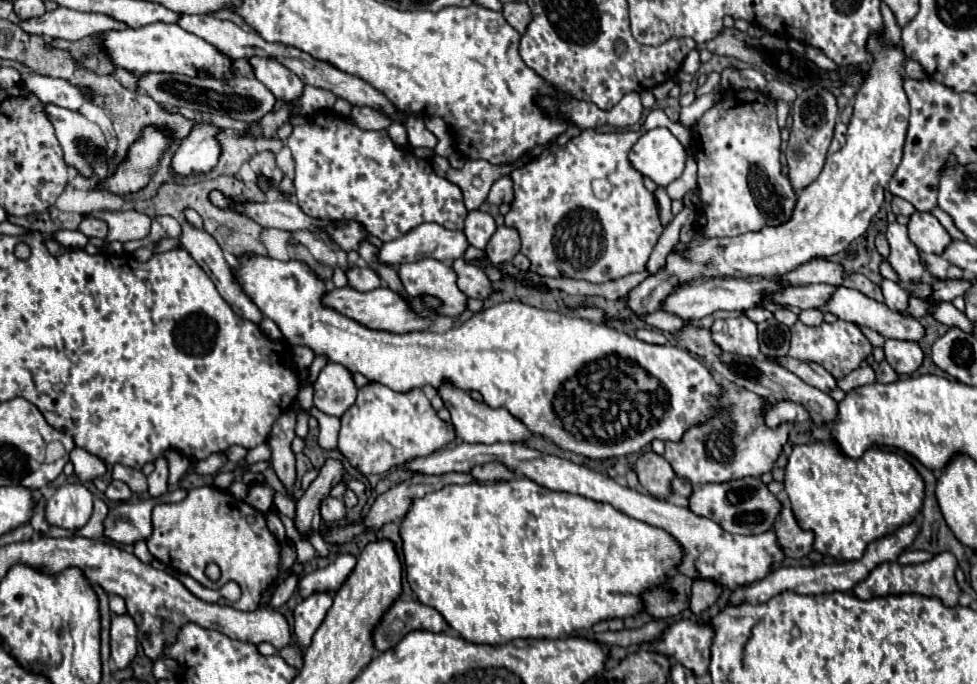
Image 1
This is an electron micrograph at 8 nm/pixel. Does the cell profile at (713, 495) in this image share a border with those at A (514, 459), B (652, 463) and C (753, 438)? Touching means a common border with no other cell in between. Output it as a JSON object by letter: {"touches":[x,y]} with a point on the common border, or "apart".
{"A":{"touches":[722,527]},"B":"apart","C":{"touches":[726,481]}}

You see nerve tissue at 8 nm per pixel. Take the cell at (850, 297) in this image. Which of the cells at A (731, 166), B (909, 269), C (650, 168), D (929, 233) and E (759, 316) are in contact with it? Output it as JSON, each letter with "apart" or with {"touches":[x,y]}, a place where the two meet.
{"A":"apart","B":"apart","C":"apart","D":"apart","E":"apart"}

